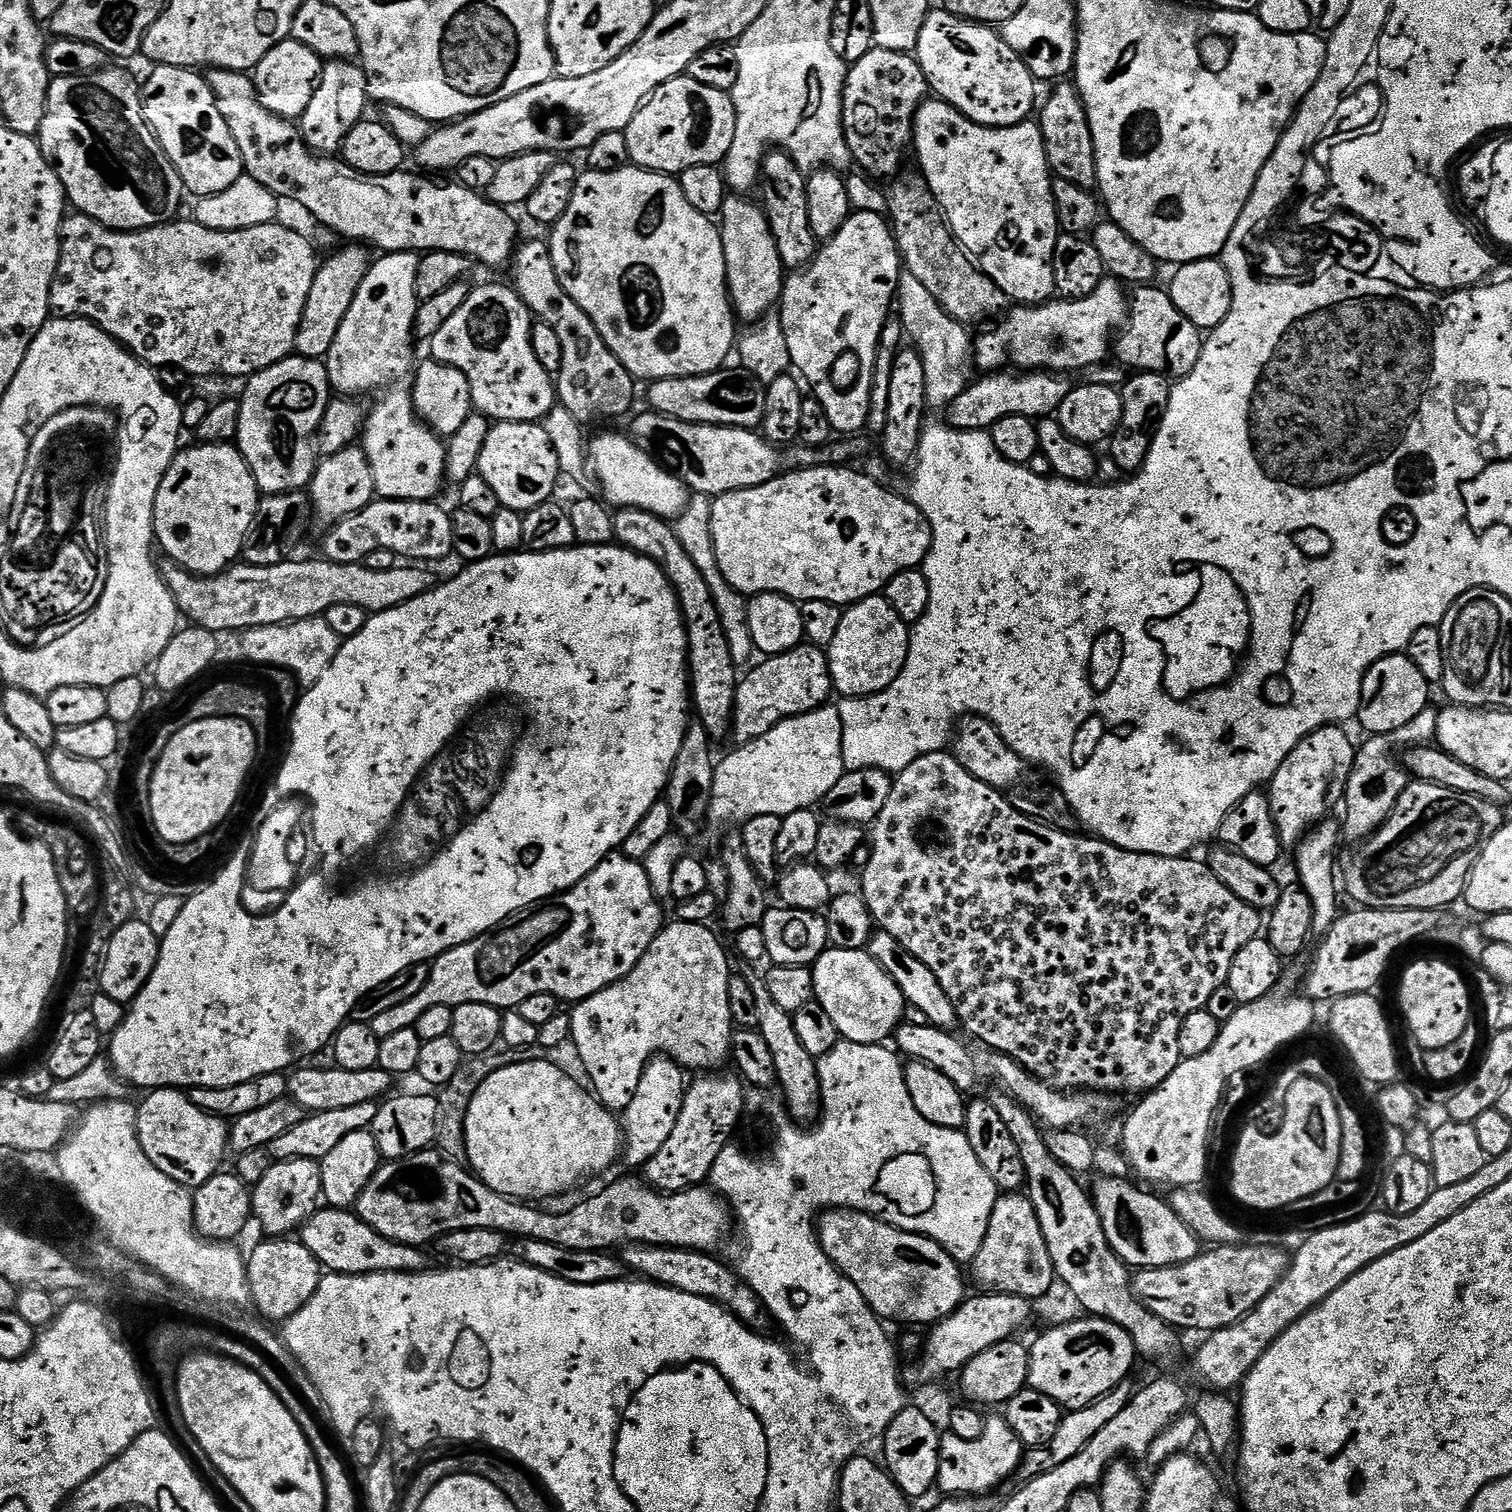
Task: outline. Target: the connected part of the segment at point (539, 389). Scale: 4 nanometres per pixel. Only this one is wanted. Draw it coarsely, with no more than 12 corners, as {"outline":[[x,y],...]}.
{"outline":[[473,287],[430,341],[489,421],[543,421],[553,377],[511,287]]}

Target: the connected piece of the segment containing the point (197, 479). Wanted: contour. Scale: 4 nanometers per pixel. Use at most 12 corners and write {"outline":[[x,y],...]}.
{"outline":[[235,443],[177,451],[152,530],[198,576],[241,559],[262,493]]}

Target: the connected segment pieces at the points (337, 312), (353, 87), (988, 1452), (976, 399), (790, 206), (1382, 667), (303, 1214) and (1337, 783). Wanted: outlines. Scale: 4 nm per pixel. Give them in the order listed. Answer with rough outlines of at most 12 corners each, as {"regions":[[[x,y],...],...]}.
{"regions":[[[355,242],[316,269],[295,355],[327,357],[366,278]],[[351,60],[320,69],[298,121],[309,152],[332,158],[365,119],[368,73]],[[1003,1415],[982,1438],[941,1435],[939,1491],[984,1496],[1019,1473],[1024,1443]],[[1047,371],[996,372],[948,404],[956,429],[1041,419],[1070,390]],[[783,150],[760,163],[759,199],[788,270],[818,251],[805,173]],[[1407,654],[1384,656],[1362,682],[1358,724],[1385,736],[1429,707]],[[317,1161],[273,1163],[251,1189],[263,1235],[284,1238],[318,1211]],[[1314,730],[1266,795],[1281,845],[1299,845],[1339,801],[1357,745]]]}

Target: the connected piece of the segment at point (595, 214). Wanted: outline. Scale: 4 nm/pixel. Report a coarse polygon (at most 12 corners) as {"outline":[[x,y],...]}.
{"outline":[[581,171],[548,249],[633,377],[738,344],[713,217],[675,175]]}

